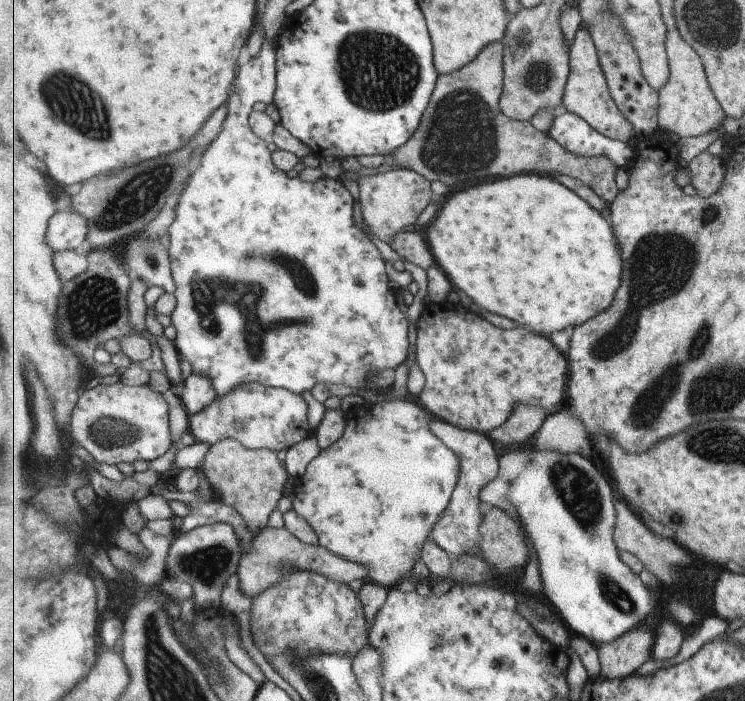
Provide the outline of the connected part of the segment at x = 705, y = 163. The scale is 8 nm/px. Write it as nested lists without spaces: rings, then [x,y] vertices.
[[[702,152],[688,163],[688,170],[692,176],[692,185],[703,198],[712,197],[724,186],[728,169],[723,160],[713,156],[711,152]]]

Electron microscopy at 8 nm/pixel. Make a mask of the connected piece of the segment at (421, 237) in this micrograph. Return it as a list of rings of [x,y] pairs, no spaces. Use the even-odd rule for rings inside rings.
[[[409,230],[397,235],[391,247],[405,260],[416,264],[425,271],[437,264],[425,232]]]

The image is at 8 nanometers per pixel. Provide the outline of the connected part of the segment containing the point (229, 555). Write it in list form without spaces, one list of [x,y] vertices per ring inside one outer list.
[[[221,521],[212,525],[197,527],[188,533],[179,533],[169,543],[165,576],[167,579],[185,581],[193,586],[195,610],[222,606],[222,592],[225,583],[238,572],[242,546],[235,527]]]

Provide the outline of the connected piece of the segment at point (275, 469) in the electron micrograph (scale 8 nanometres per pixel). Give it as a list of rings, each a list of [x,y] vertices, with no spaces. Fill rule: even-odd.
[[[223,439],[210,446],[201,467],[220,499],[228,505],[236,506],[241,514],[247,516],[246,524],[255,535],[267,528],[266,518],[275,512],[290,477],[284,463],[279,462],[277,452],[267,449],[251,450],[241,444],[241,441]]]

